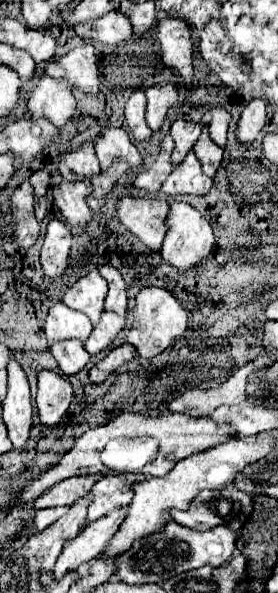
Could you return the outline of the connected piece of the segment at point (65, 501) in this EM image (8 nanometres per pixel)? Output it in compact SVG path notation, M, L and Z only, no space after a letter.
M101 473L97 475L87 475L87 477L69 477L57 485L53 485L51 491L45 491L35 501L35 509L45 509L45 507L59 507L59 505L73 505L79 497L87 495L91 487L101 479Z

